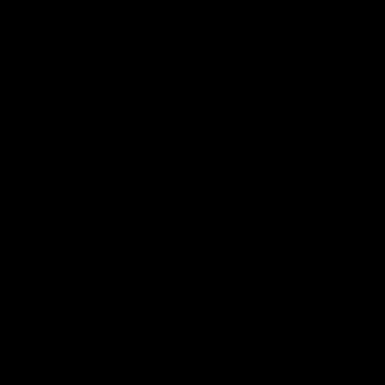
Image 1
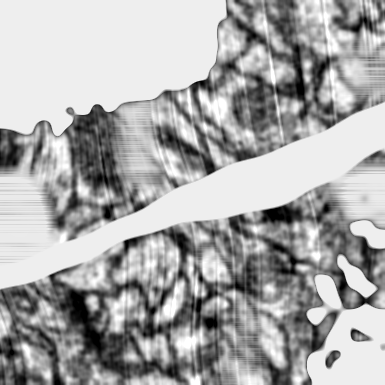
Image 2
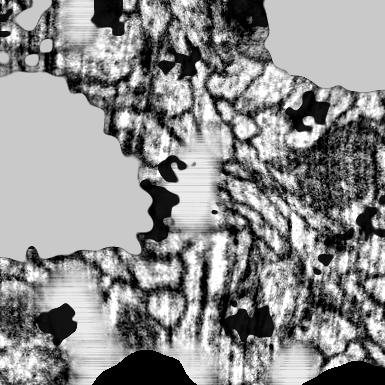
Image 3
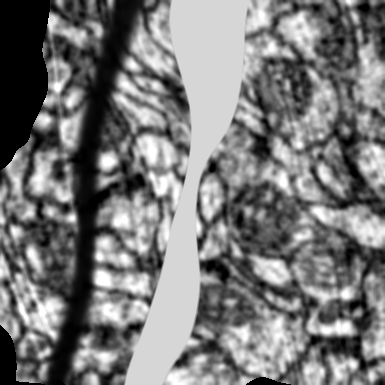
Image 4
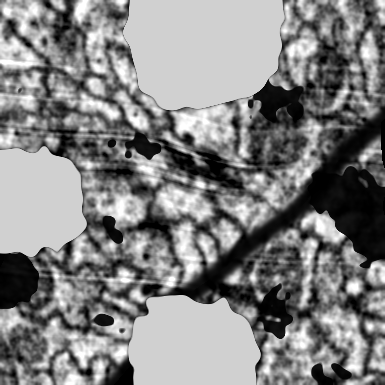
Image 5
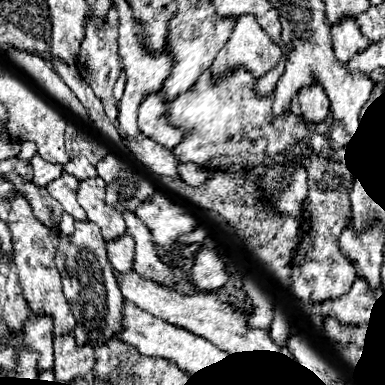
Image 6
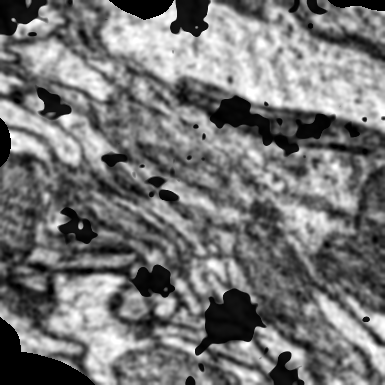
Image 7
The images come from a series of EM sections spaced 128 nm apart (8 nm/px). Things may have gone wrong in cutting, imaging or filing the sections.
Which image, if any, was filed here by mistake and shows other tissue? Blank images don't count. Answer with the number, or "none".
7

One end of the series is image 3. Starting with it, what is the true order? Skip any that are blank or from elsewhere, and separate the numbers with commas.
3, 6, 2, 4, 5

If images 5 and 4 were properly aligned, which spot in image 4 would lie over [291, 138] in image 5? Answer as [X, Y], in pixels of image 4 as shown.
[293, 90]

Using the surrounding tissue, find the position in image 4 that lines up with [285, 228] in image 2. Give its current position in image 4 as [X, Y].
[289, 158]

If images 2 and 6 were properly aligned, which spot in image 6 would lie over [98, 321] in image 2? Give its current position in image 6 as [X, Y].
[69, 230]

